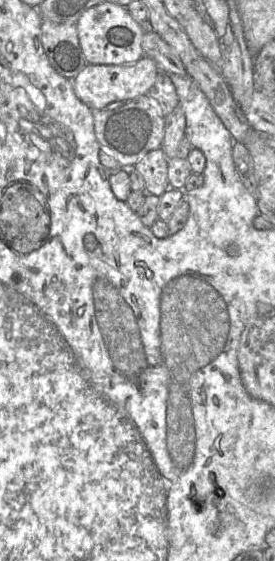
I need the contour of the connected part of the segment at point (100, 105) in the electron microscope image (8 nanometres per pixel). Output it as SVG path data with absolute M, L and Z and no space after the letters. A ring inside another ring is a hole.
M143 55L130 64L86 64L72 79L73 90L77 97L93 111L106 108L116 101L130 100L147 94L155 82L159 69L154 60Z

